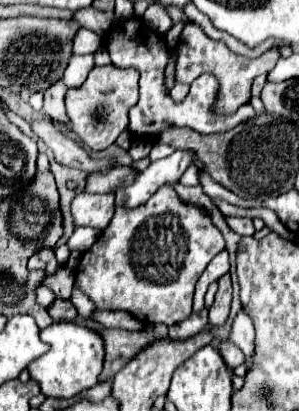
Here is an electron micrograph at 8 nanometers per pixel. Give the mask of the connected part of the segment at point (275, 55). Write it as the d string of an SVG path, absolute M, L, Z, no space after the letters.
M189 22L179 38L179 48L177 48L177 64L175 64L175 80L181 84L191 84L195 78L199 78L203 72L213 72L221 84L221 92L219 92L219 100L217 100L217 108L221 112L235 112L239 106L249 102L251 96L251 82L255 76L259 74L269 74L275 68L275 62L281 58L279 50L269 50L259 58L245 58L245 56L237 56L233 54L227 44L223 42L215 42L209 40L205 36L205 32L201 30L201 26Z

